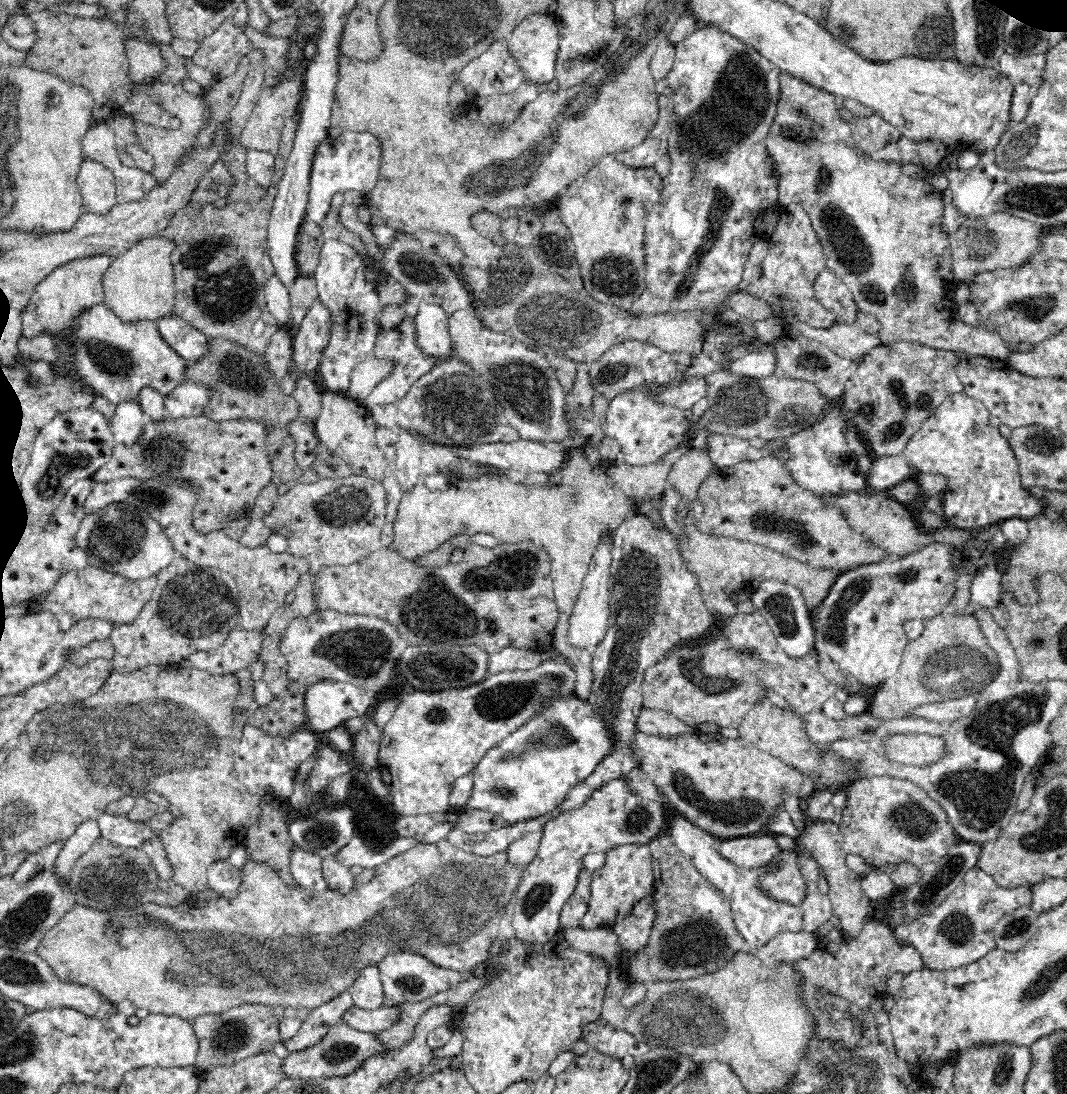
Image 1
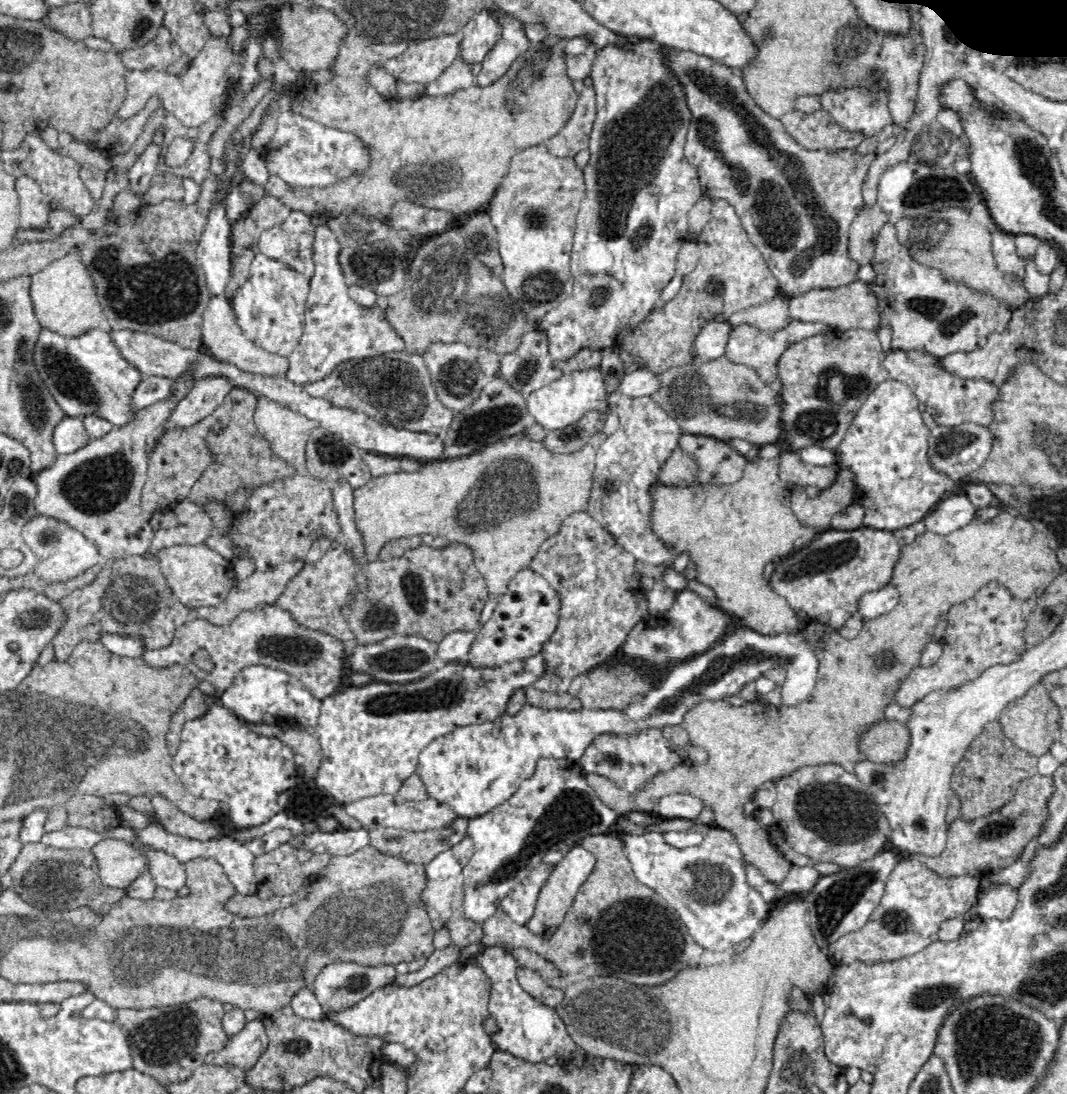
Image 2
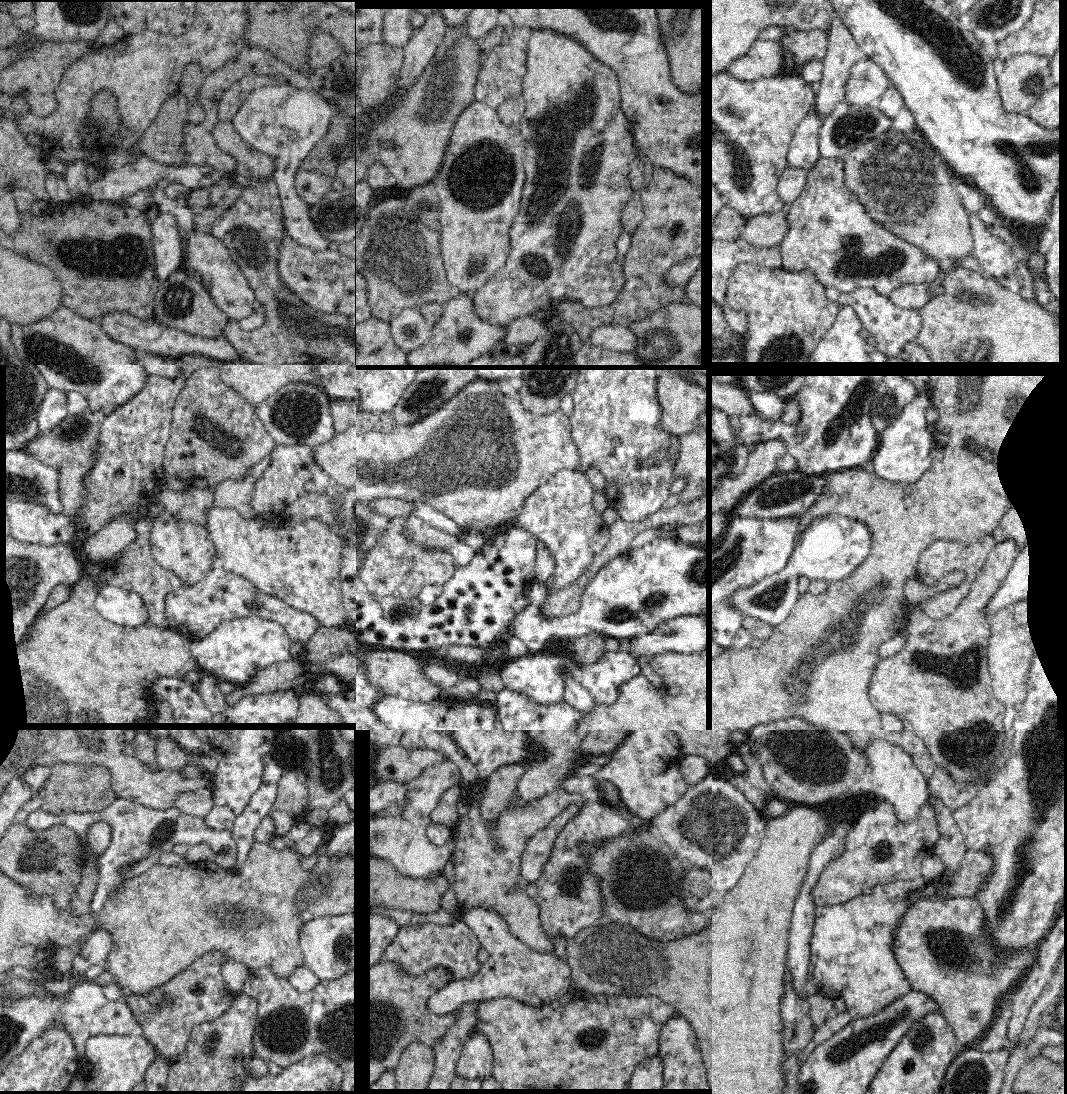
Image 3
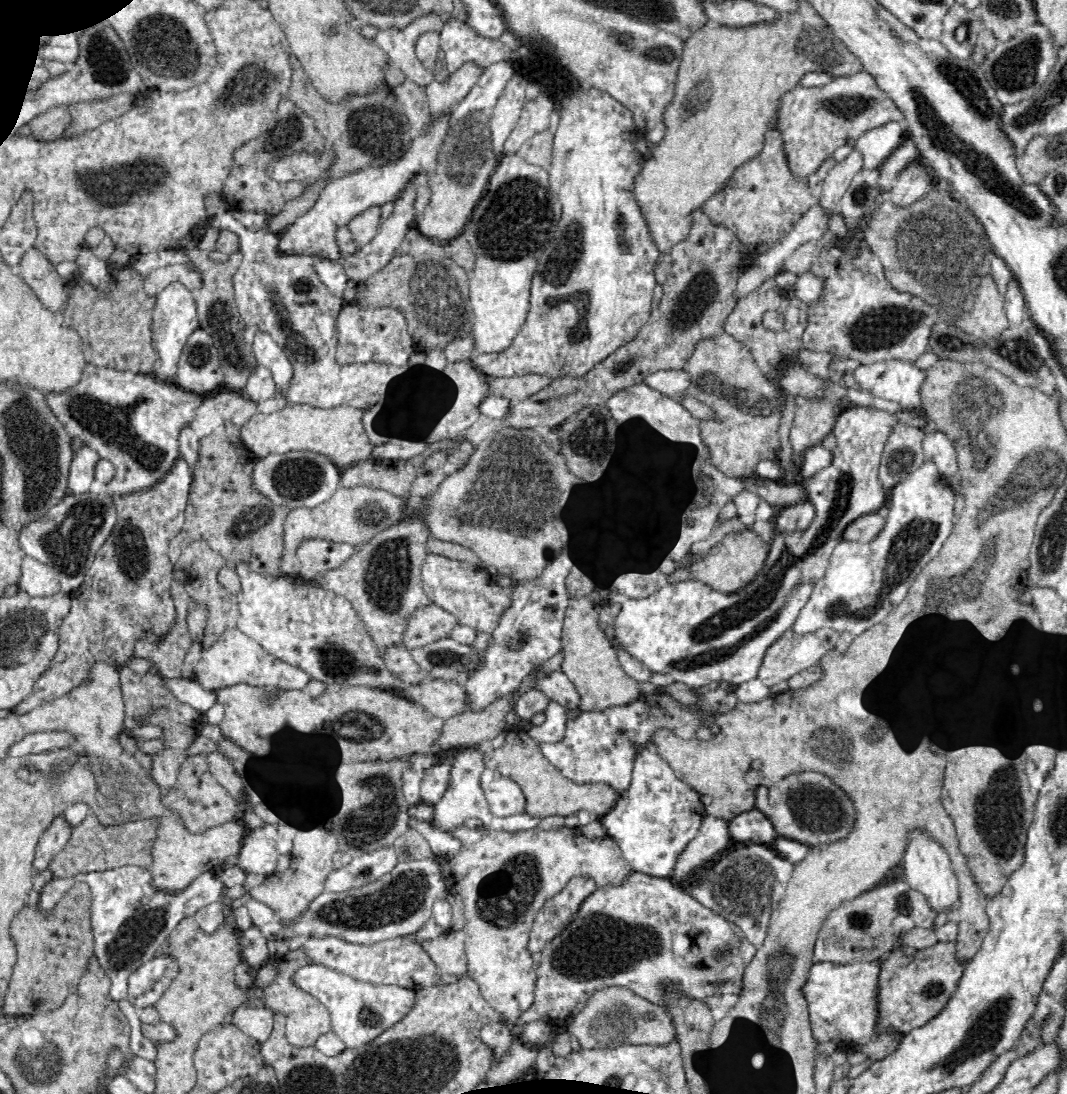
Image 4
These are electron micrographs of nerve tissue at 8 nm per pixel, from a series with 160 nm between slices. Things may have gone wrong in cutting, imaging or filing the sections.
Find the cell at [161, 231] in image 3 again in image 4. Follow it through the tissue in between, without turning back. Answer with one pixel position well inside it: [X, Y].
[176, 318]

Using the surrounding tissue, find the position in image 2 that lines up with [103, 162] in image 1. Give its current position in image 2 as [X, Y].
[29, 151]

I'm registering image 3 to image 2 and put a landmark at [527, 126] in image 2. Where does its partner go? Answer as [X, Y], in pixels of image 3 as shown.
[463, 76]

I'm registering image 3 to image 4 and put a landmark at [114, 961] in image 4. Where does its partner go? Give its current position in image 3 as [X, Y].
[96, 917]

